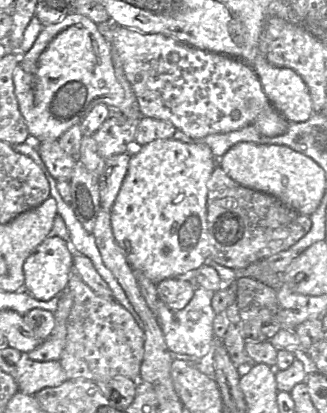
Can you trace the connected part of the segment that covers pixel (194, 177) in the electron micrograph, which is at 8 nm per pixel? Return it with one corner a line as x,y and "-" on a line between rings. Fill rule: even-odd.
170,138
156,139
128,152
131,153
128,170
110,212
113,235
127,262
155,283
199,269
210,257
207,181
215,167
210,147

